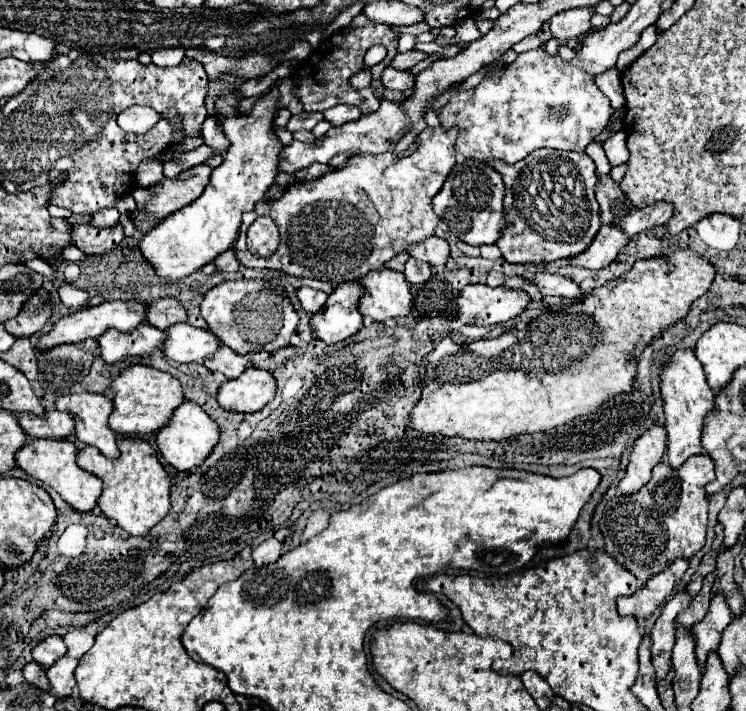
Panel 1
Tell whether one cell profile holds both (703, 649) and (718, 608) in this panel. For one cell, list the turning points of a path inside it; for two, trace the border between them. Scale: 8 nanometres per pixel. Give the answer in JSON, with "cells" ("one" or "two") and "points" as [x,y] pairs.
{"cells":"one","points":[[704,635]]}

